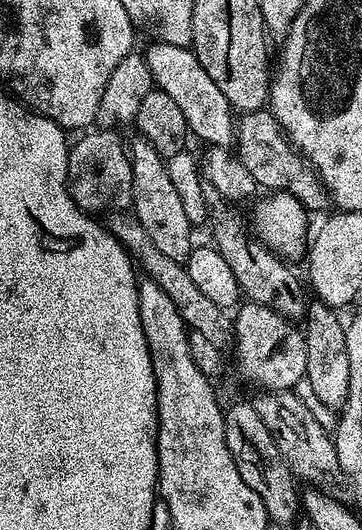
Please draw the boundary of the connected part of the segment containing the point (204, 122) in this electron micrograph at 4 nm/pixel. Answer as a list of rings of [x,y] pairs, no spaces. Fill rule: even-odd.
[[[158,41],[149,44],[143,56],[150,71],[151,80],[179,106],[186,119],[187,130],[195,138],[199,137],[208,146],[227,147],[234,142],[234,114],[225,95],[221,93],[204,66],[197,61],[194,50],[173,46]]]

